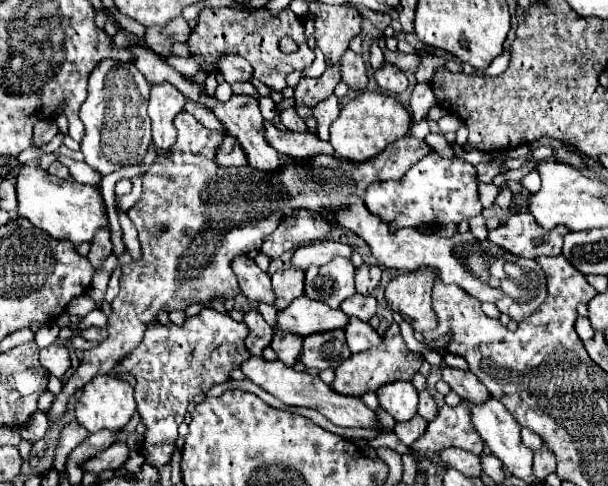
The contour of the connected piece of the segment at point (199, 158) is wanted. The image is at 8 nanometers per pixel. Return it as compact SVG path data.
M181 112L175 118L177 128L177 142L169 150L169 158L157 158L153 166L143 174L143 194L139 202L127 210L131 222L135 224L139 232L139 242L143 248L141 262L131 262L129 266L123 266L121 272L121 290L117 298L113 300L113 310L107 320L107 338L97 346L85 352L83 360L79 362L77 370L69 376L69 380L63 384L61 394L55 396L53 406L47 410L49 426L55 426L67 410L69 398L83 388L93 376L111 374L113 368L133 350L141 344L141 338L147 330L147 324L157 322L159 312L173 312L173 310L187 310L191 304L207 302L211 298L223 296L223 298L235 298L239 294L237 278L231 270L231 260L237 254L253 252L261 248L263 240L277 228L283 216L293 214L301 208L313 210L323 214L327 220L335 222L333 214L349 202L351 194L357 194L363 198L367 184L377 180L401 180L405 172L425 158L425 154L431 154L433 148L425 144L425 140L417 140L411 136L405 136L393 146L387 146L377 158L371 158L369 162L347 162L345 158L329 158L329 156L315 156L311 160L297 160L287 158L277 174L263 174L251 166L229 166L221 168L215 164L215 150L223 142L223 134L219 130L209 130L201 126L189 112Z

